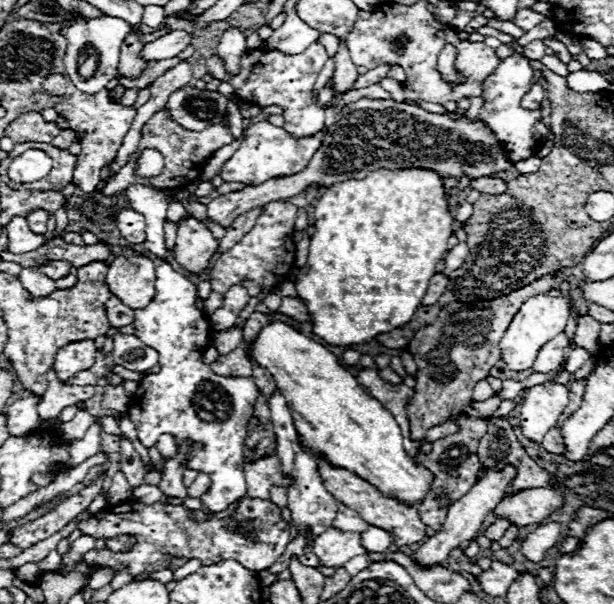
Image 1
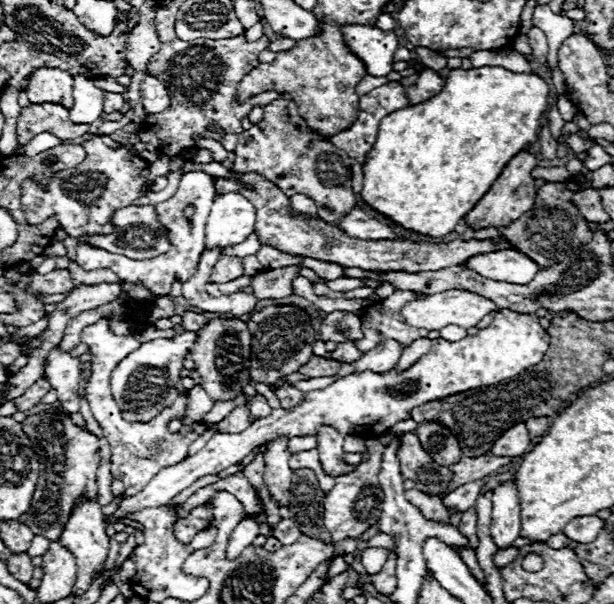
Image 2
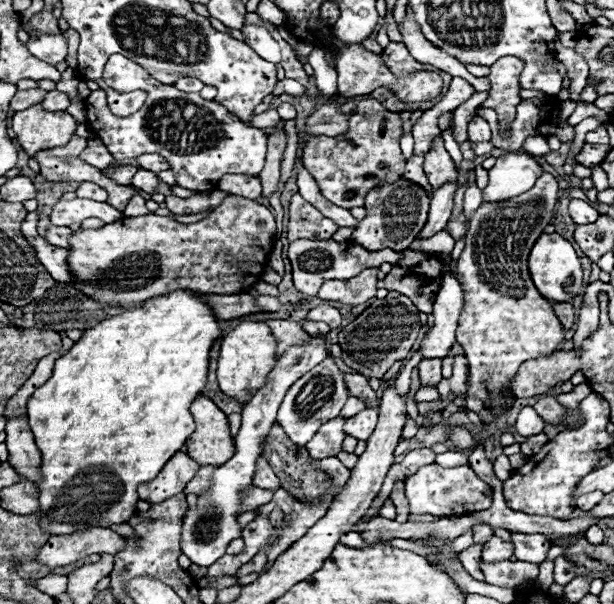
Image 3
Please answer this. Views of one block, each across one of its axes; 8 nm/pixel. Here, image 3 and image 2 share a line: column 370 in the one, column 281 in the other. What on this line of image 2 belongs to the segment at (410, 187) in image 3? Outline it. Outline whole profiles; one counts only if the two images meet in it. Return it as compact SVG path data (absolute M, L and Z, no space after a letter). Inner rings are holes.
M230 170L232 178L214 178L216 196L226 192L238 192L246 196L254 208L256 208L256 234L262 244L268 244L272 248L278 248L282 252L294 252L294 256L314 258L322 262L334 262L344 268L362 268L362 270L404 270L404 272L424 272L424 270L442 270L448 266L464 264L474 254L482 252L496 252L502 248L508 248L508 242L494 244L490 240L452 240L448 244L430 244L430 242L400 242L400 240L358 240L348 236L344 230L340 230L334 224L328 224L326 220L318 218L306 218L290 214L290 198L268 178L248 172L238 174ZM246 186L252 186L254 190L248 190Z

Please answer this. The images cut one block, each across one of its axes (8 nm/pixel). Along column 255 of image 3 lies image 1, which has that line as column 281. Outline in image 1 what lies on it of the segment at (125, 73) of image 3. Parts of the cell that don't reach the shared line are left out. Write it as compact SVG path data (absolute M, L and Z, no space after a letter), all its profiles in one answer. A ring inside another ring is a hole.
M262 120L258 124L252 124L246 130L246 136L240 144L240 148L234 152L234 156L224 164L220 178L224 182L242 182L242 184L262 184L276 176L290 176L300 170L304 170L314 156L314 152L320 148L324 140L324 130L314 136L294 138L284 128L270 124L268 120Z

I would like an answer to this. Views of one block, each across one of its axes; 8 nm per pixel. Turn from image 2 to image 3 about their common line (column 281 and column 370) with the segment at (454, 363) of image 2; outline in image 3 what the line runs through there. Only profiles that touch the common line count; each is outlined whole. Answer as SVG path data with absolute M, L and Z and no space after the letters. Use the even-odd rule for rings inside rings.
M366 408L346 420L346 434L354 436L356 440L368 440L376 428L376 422L378 422L378 410Z

